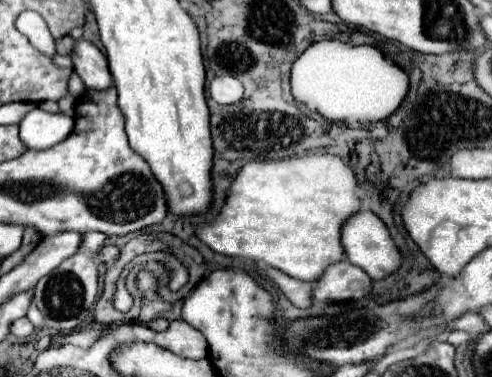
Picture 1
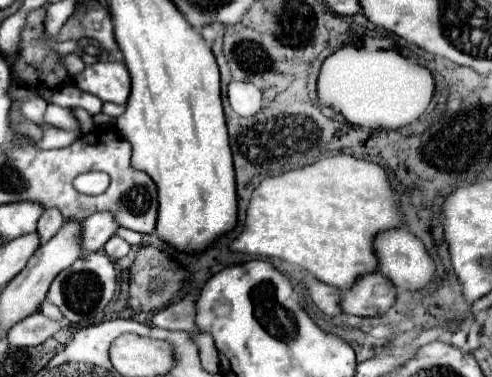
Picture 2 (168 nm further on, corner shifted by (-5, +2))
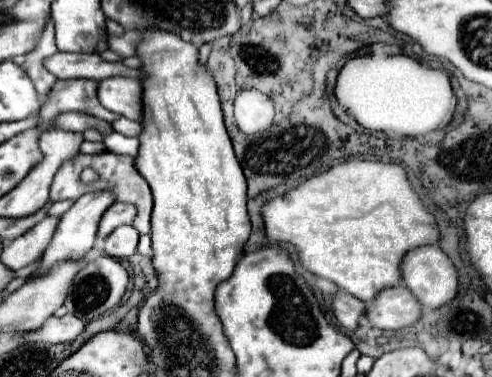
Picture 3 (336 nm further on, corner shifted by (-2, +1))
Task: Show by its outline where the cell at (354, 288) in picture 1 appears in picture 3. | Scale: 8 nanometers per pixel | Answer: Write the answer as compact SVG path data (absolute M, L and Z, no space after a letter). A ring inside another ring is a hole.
M389 287L377 293L375 301L367 305L365 315L377 329L405 329L421 317L421 305L405 287Z

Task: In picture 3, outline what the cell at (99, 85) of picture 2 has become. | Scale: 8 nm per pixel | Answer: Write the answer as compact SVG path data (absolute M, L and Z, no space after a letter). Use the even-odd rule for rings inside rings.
M109 77L99 81L99 103L123 117L141 121L141 81L133 77Z

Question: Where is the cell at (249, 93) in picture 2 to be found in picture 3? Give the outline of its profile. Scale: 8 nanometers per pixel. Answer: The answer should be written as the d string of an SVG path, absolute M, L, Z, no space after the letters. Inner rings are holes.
M243 89L235 97L235 121L243 133L259 133L273 121L271 99L255 89Z

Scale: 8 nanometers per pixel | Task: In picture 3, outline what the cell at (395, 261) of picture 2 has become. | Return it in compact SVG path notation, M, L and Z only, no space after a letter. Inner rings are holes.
M423 245L411 249L401 261L401 283L407 287L423 307L437 309L451 301L457 293L457 271L449 257L437 245Z

